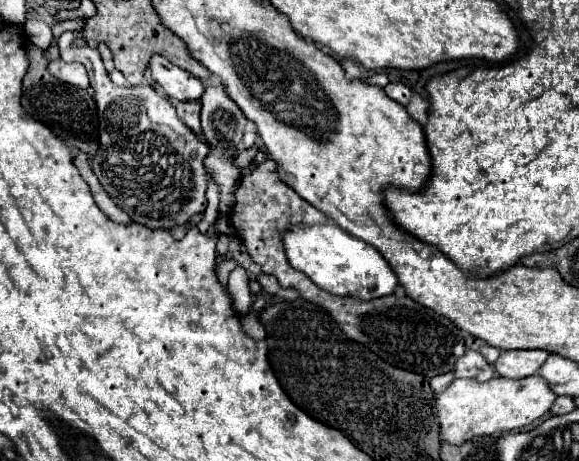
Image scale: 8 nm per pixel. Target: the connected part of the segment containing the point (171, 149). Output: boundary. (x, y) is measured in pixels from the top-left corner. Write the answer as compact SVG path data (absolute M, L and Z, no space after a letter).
M65 32L58 41L60 58L63 61L79 61L85 65L91 87L93 87L93 99L97 105L99 115L99 151L89 157L91 169L97 175L99 183L107 191L107 195L115 201L119 209L123 209L135 223L145 225L149 229L173 229L175 225L183 225L193 215L203 213L207 207L207 171L203 167L205 153L209 153L209 145L203 143L185 123L179 121L175 107L169 103L167 97L163 97L159 91L155 91L151 85L139 85L139 87L119 87L111 83L99 51L89 46L75 47L73 45L75 35L73 32Z

